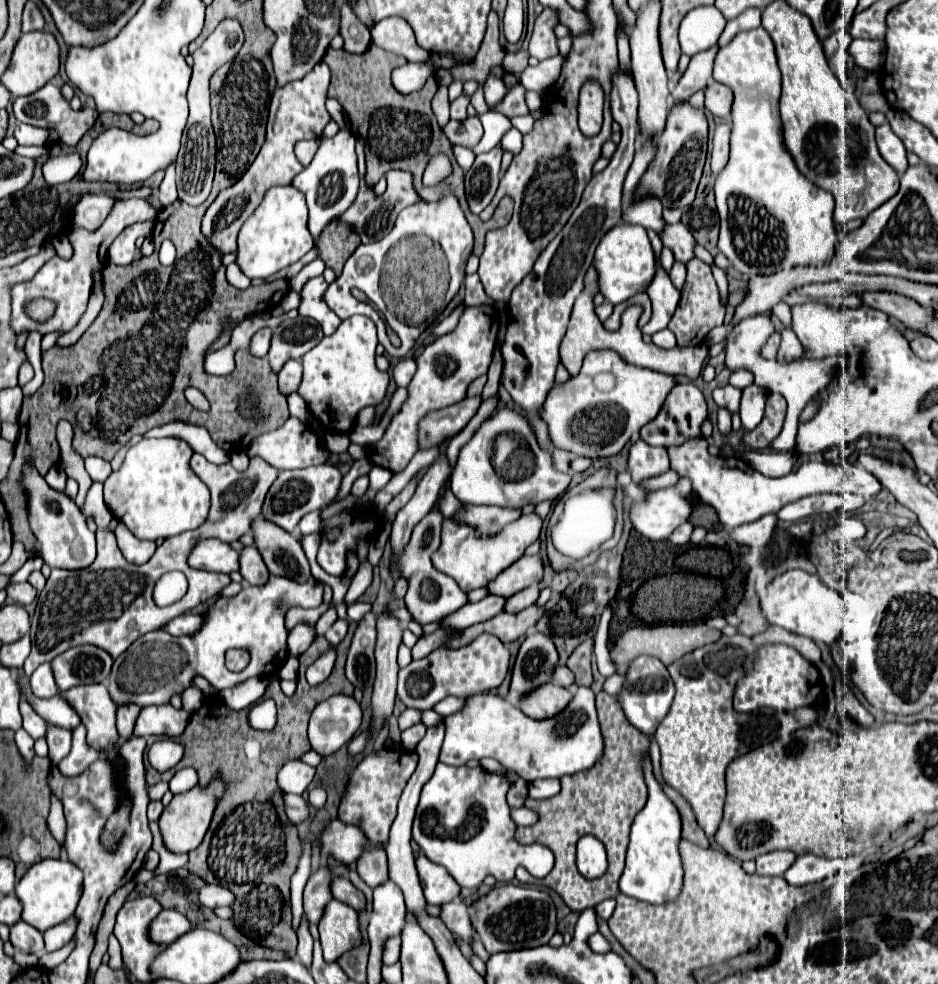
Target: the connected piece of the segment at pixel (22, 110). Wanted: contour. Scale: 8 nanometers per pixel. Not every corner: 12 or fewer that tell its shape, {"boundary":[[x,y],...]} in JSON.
{"boundary":[[51,82],[13,102],[17,122],[83,136],[97,120],[75,112]]}

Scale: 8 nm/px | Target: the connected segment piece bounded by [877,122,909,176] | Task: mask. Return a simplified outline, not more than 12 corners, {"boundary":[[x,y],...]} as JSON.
{"boundary":[[887,122],[877,128],[877,146],[899,176],[909,168],[907,150]]}

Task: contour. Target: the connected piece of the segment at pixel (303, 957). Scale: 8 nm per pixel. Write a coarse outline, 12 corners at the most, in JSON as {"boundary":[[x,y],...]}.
{"boundary":[[303,914],[297,930],[299,948],[297,960],[311,964],[313,938],[309,934],[309,920]]}

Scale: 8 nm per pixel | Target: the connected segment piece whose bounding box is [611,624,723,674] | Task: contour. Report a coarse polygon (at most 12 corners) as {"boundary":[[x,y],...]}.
{"boundary":[[707,624],[629,628],[611,650],[619,674],[643,656],[665,666],[717,642]]}

